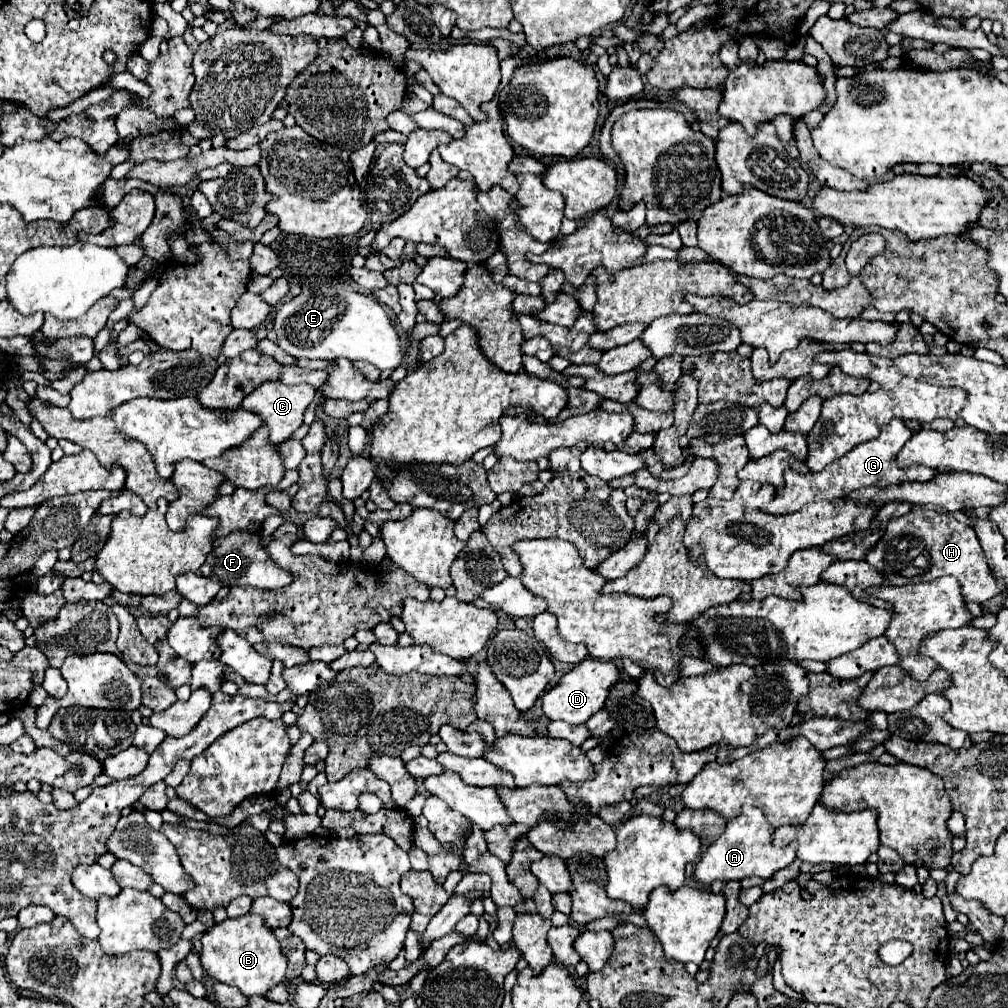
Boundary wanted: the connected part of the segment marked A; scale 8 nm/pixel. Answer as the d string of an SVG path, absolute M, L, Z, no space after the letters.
M747 806L743 814L737 818L731 818L727 822L725 832L709 846L709 850L703 854L703 858L695 866L695 878L703 886L711 886L715 880L743 880L747 876L759 876L759 878L769 878L777 870L789 866L795 860L797 852L797 842L787 844L785 848L775 848L771 844L771 834L773 828L767 824L763 812L759 808Z

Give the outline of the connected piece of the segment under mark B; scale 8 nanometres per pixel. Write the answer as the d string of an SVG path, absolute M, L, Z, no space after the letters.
M245 914L241 918L227 918L215 924L201 938L201 966L217 982L235 986L245 996L263 996L269 988L285 978L287 960L281 954L281 946L273 932L263 924L261 916Z

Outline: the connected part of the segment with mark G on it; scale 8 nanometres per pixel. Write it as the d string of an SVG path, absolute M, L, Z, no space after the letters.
M891 420L885 430L871 442L863 442L863 446L855 446L855 450L847 452L843 458L839 458L837 462L831 462L831 466L825 466L819 474L807 472L807 474L797 474L793 470L787 470L785 476L785 488L783 492L779 492L775 496L773 502L769 502L763 512L767 514L791 514L797 512L801 506L809 504L809 502L819 502L819 500L837 500L843 498L845 494L859 490L859 488L889 488L895 484L903 484L903 482L927 482L935 476L935 470L927 468L927 466L919 466L913 464L905 470L897 468L895 458L897 452L903 448L903 444L913 436L913 432L905 426L905 422L901 420Z

